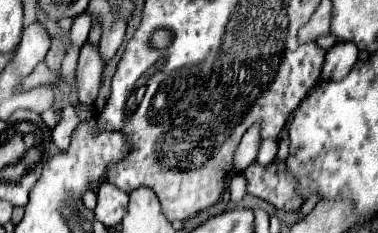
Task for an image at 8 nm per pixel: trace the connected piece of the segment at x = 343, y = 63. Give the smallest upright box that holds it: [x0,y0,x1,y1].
[320,41,358,80]

